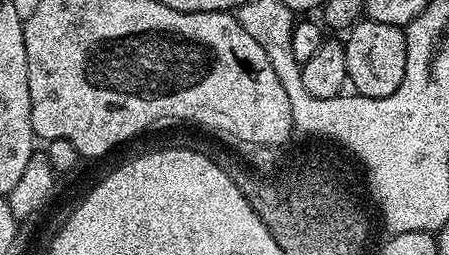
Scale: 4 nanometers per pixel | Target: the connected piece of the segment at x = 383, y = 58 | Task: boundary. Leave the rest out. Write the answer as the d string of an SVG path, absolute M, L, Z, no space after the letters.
M360 20L345 38L345 68L347 81L356 95L364 98L384 98L401 84L407 63L407 36L398 26Z

